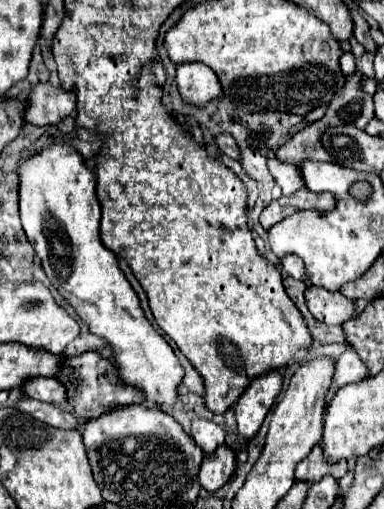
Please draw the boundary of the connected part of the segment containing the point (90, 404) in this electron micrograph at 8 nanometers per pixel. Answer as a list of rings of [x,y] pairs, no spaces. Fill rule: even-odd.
[[[86,351],[80,355],[64,357],[60,371],[56,373],[56,379],[62,381],[62,385],[66,385],[66,399],[74,407],[74,411],[80,419],[92,419],[106,411],[112,411],[116,407],[134,405],[134,403],[144,401],[142,393],[138,389],[122,383],[118,377],[118,371],[114,373],[114,369],[116,367],[112,365],[112,361],[102,357],[98,351]]]

